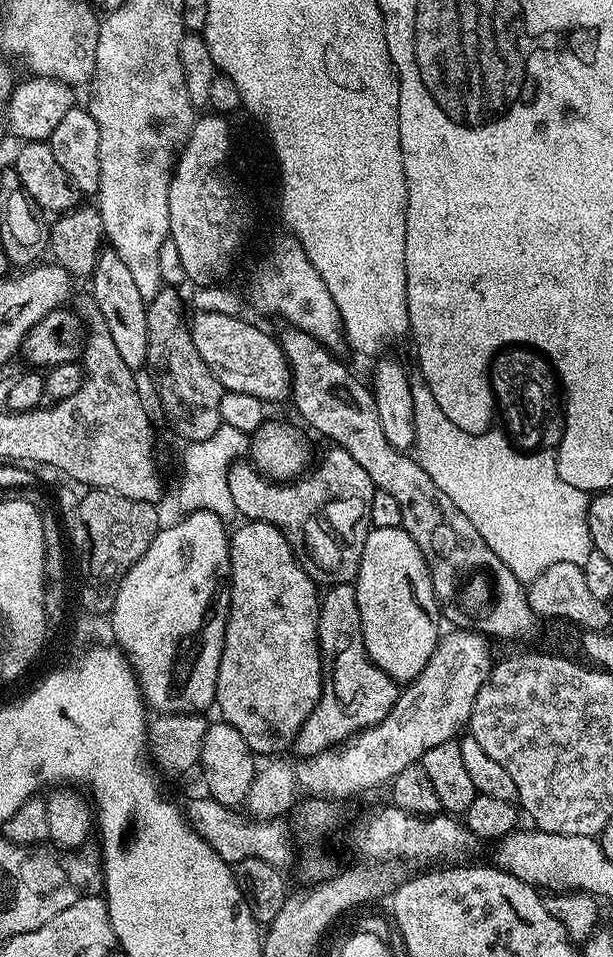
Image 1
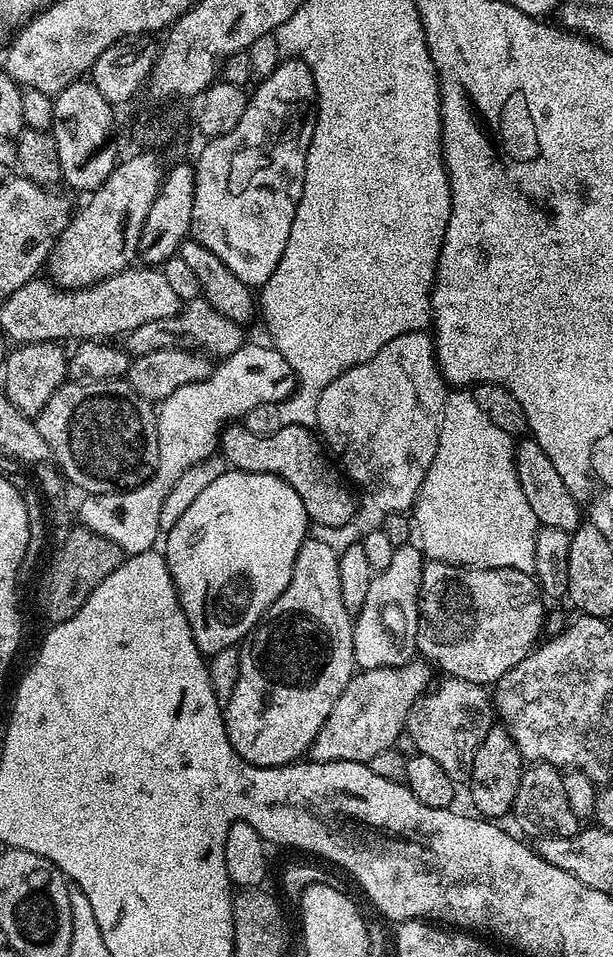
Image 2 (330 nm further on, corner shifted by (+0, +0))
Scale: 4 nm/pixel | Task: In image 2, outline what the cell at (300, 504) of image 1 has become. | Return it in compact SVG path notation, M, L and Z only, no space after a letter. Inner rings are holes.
M232 422L221 432L218 445L219 455L223 456L225 465L231 466L235 471L265 472L285 480L298 494L298 498L302 498L302 504L306 506L306 514L312 524L343 528L353 523L356 500L352 497L353 489L346 483L341 469L329 459L326 452L324 457L323 451L325 449L317 433L300 424L285 424L274 434L259 436L250 434L250 430L246 430L243 423Z

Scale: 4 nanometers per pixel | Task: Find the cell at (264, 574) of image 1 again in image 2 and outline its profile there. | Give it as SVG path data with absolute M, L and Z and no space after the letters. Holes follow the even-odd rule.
M311 538L304 541L304 544L298 550L298 558L294 562L294 574L290 578L290 586L282 590L282 594L274 601L270 607L265 610L261 616L259 624L252 629L247 637L246 643L240 648L240 673L238 674L238 686L234 686L234 694L230 702L223 709L224 725L228 731L230 742L234 750L243 760L256 764L260 768L278 768L281 764L290 764L301 759L300 756L311 749L314 738L318 730L330 718L330 710L334 710L334 702L342 698L342 690L350 683L354 675L354 642L352 641L352 625L354 623L353 613L349 612L346 602L342 602L342 582L338 582L338 562L340 557L330 546L325 546L322 542Z

